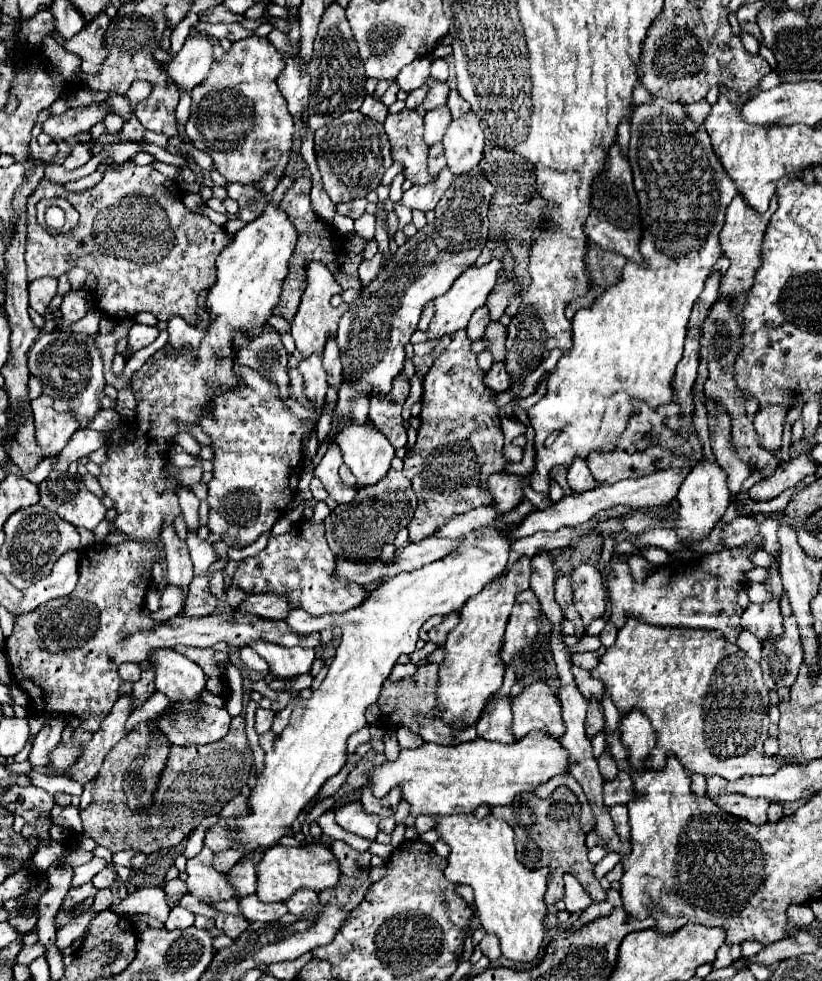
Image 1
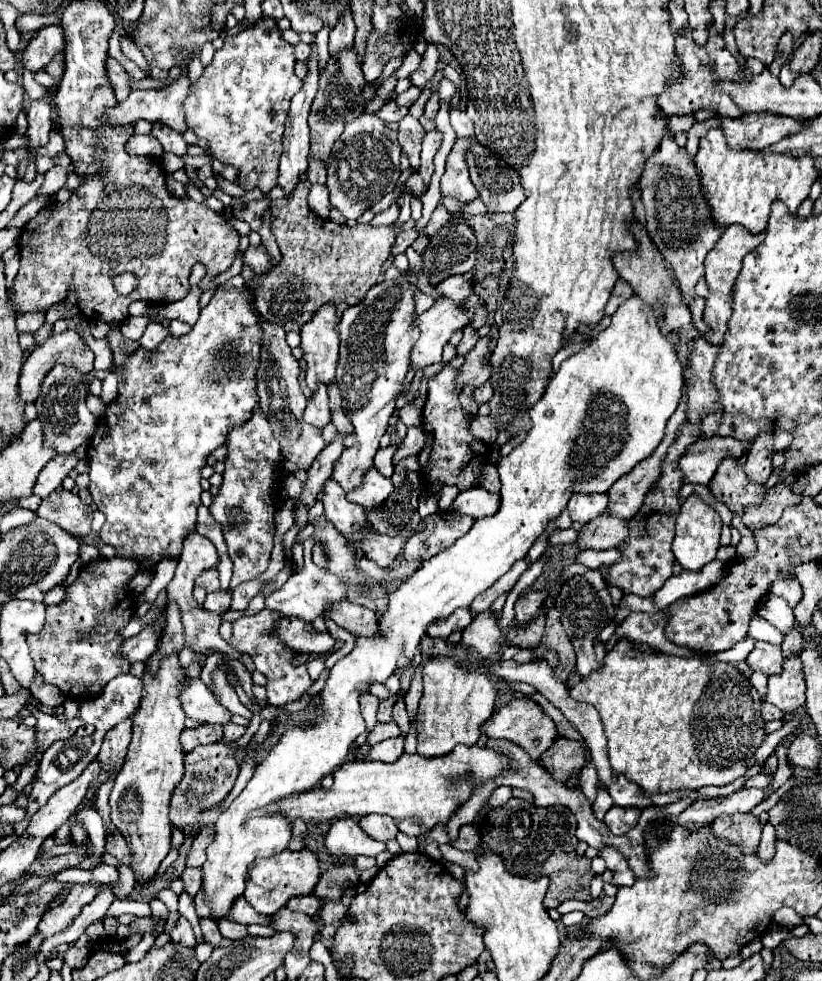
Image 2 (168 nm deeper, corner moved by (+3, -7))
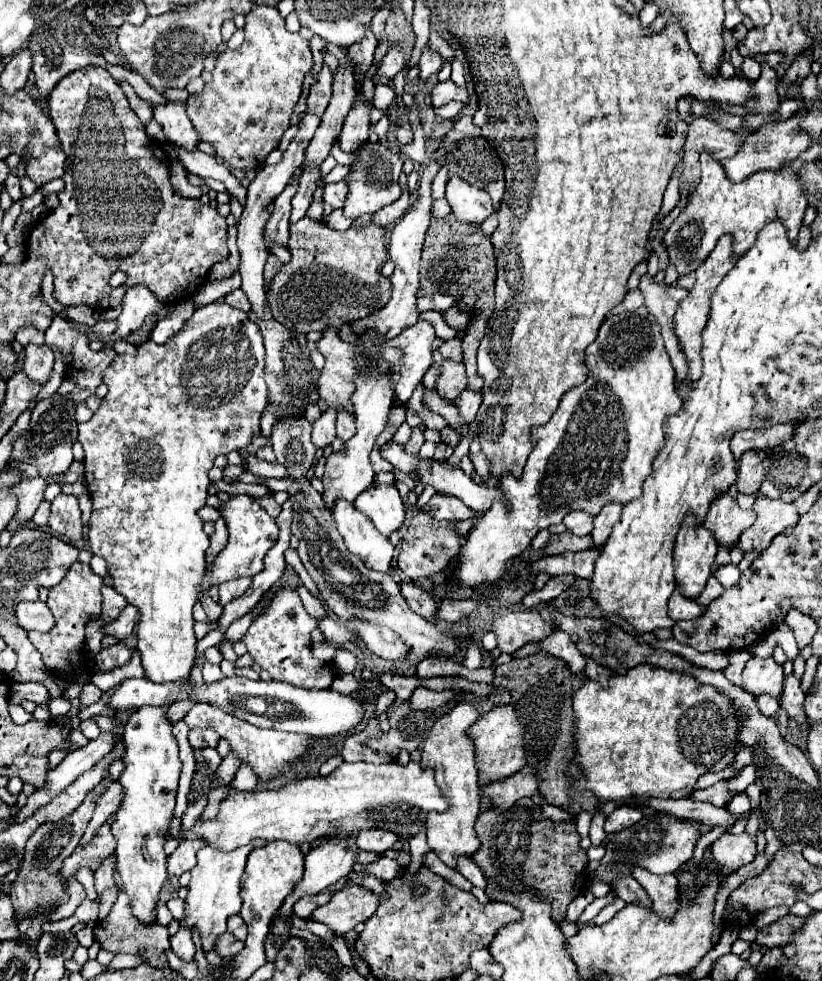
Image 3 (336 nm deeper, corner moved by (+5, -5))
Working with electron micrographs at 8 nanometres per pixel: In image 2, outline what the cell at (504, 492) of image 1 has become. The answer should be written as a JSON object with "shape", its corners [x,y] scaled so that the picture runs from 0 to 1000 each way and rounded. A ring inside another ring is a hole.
{"shape":[[[586,496],[562,501],[550,513],[550,519],[555,523],[564,523],[564,525],[572,525],[577,529],[601,525],[606,521],[606,517],[608,517],[608,505],[596,503],[596,501],[586,498]]]}

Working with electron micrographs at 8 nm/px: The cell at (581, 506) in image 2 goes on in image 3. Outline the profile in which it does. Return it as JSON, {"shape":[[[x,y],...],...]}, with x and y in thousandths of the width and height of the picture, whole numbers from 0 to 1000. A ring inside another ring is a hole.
{"shape":[[[693,521],[689,527],[686,527],[686,535],[693,543],[698,545],[718,545],[720,541],[720,531],[723,527],[715,525],[713,521]]]}

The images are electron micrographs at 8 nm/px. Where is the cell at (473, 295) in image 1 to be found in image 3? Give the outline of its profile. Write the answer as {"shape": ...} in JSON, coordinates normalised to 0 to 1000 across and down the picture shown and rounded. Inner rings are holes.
{"shape":[[[509,327],[506,331],[491,335],[484,344],[472,348],[472,354],[489,358],[487,364],[487,386],[479,392],[479,401],[487,409],[496,409],[509,390],[513,390],[516,380],[526,372],[526,348],[530,339],[523,329]]]}

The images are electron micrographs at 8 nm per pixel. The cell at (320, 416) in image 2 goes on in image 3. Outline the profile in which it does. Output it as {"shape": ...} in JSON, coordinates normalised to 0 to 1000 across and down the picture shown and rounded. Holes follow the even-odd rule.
{"shape":[[[399,417],[392,421],[389,427],[382,429],[382,437],[380,437],[380,452],[387,458],[399,456],[404,450],[409,448],[409,419]]]}

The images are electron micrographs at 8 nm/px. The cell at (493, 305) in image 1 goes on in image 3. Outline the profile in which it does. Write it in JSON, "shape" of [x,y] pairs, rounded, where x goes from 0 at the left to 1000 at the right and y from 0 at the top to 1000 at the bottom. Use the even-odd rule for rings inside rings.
{"shape":[[[550,313],[550,315],[545,315],[543,319],[540,319],[540,325],[543,325],[543,329],[550,333],[550,335],[555,335],[555,337],[564,337],[567,335],[567,331],[569,331],[569,319],[564,319],[564,317],[557,317],[557,313]]]}

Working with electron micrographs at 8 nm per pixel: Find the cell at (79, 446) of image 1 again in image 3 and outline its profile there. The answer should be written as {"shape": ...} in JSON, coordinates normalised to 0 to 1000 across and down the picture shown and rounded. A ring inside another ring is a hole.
{"shape":[[[51,486],[29,488],[29,490],[24,490],[24,494],[19,494],[19,498],[15,498],[15,503],[19,503],[19,511],[22,511],[22,519],[19,519],[22,533],[32,533],[39,529],[49,511],[54,509],[54,498],[56,498],[56,490]]]}

